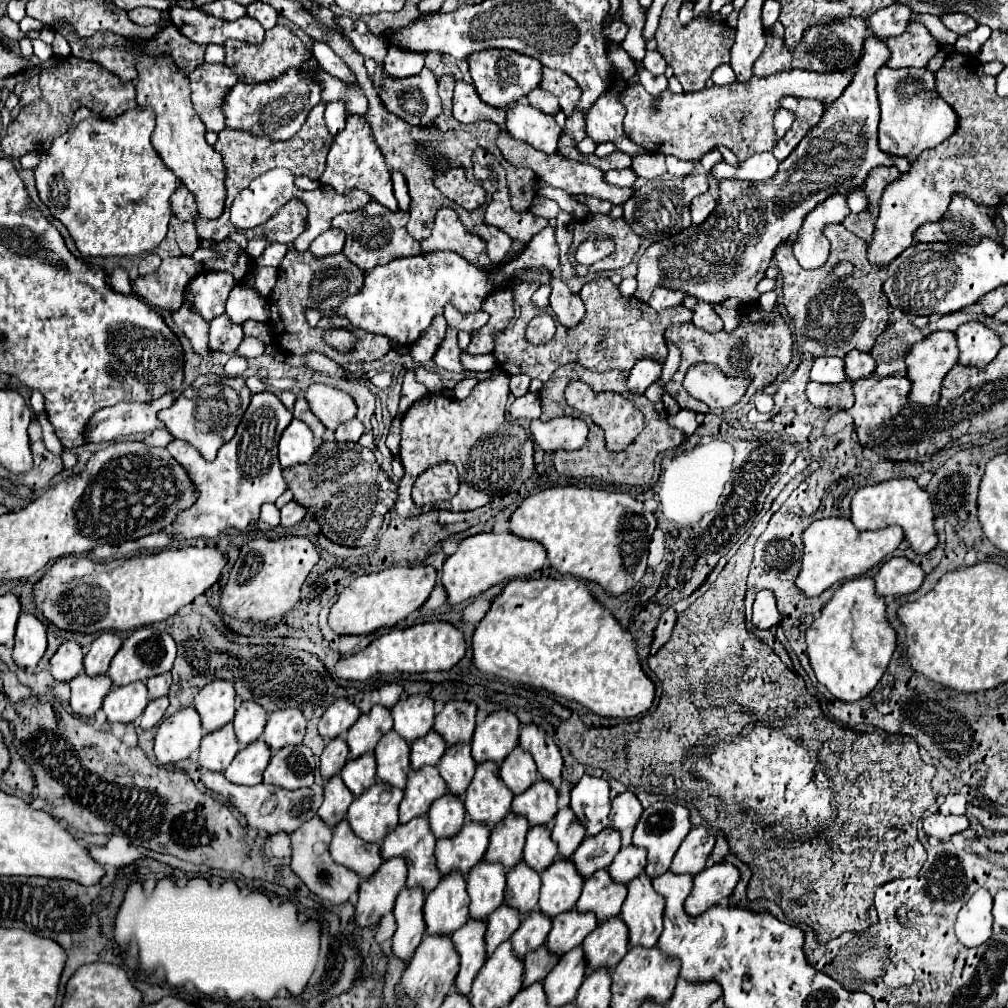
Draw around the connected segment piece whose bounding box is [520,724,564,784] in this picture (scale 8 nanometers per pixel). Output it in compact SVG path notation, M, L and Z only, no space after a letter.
M524 724L520 730L520 746L526 748L538 766L538 772L544 780L556 784L562 774L562 754L556 742L546 734L544 728L536 724Z

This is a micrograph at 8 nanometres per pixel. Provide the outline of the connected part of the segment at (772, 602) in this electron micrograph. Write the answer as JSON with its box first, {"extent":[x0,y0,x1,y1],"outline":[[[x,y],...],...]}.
{"extent":[752,590,782,628],"outline":[[[760,590],[754,600],[754,614],[752,614],[752,624],[754,628],[772,628],[780,624],[782,614],[776,606],[776,596],[770,590]]]}

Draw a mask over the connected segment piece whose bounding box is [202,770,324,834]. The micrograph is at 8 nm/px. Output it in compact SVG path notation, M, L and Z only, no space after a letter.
M202 772L202 782L206 784L206 788L226 796L242 816L246 816L248 826L256 828L256 830L264 830L268 834L278 834L278 832L286 832L292 834L294 830L298 830L304 822L308 822L310 818L316 816L324 796L322 790L318 788L302 788L302 790L284 790L284 788L276 788L270 784L256 784L256 786L238 786L232 784L224 778L222 772Z

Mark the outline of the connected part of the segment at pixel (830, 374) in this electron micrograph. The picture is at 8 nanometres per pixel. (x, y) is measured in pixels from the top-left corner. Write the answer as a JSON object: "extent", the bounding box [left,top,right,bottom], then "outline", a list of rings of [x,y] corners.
{"extent":[810,358,848,384],"outline":[[[816,358],[812,370],[810,370],[810,380],[812,382],[828,382],[828,384],[838,384],[848,380],[844,374],[844,360],[842,358]]]}

